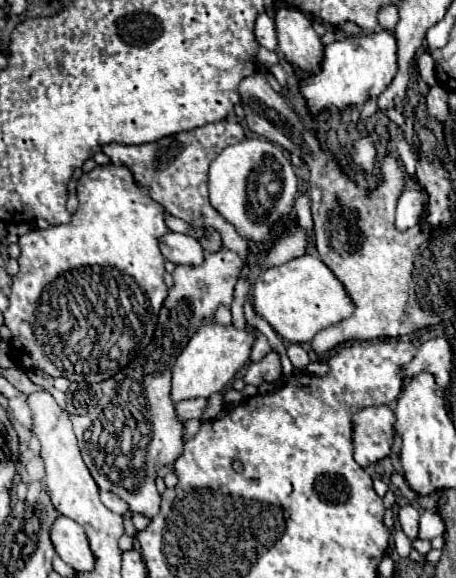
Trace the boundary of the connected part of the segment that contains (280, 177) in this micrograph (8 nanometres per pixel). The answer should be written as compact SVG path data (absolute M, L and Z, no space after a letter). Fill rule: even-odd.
M245 138L239 144L233 144L225 148L209 166L209 200L215 210L223 218L227 218L239 234L243 234L247 240L255 244L263 244L263 240L269 238L271 226L289 210L293 208L293 200L297 196L297 176L293 172L293 164L283 152L281 146L265 140L265 138ZM249 178L257 178L257 182L279 182L281 190L275 194L275 202L271 212L267 214L267 222L259 222L257 216L247 212L247 182Z

